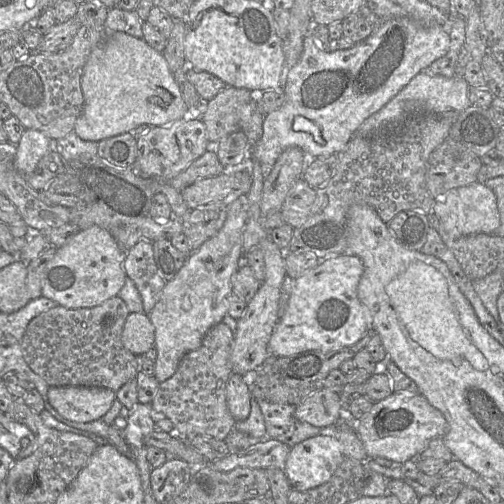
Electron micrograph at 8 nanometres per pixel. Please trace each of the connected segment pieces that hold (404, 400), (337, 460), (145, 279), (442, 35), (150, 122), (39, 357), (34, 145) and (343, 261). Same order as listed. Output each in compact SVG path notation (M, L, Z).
M393 392L390 396L374 402L356 421L355 430L369 459L382 457L399 463L417 459L432 439L444 437L447 431L443 414L419 392Z
M317 434L291 447L285 473L292 489L307 491L330 480L344 458L337 438Z
M141 240L126 252L124 269L137 287L143 312L149 314L160 299L166 281L159 275L154 259L154 241Z
M408 17L393 18L382 22L363 41L345 50L324 51L313 41L313 25L303 42L303 52L298 62L287 70L283 88L283 105L265 115L263 133L251 148L250 158L257 161L265 171L270 171L281 154L288 148L300 148L306 155L316 159L343 151L364 121L385 106L417 74L444 56L450 47L450 34L441 26L425 27Z
M104 29L104 38L84 67L81 88L84 104L74 132L86 141L98 142L141 126L166 126L188 117L181 89L162 52L125 32Z
M115 296L93 308L70 309L57 305L34 317L22 339L22 353L30 368L49 386L103 387L119 390L140 371L141 357L132 354L122 343L124 324L130 311L120 297Z
M26 129L16 144L15 168L25 176L31 174L50 149L51 139L36 129Z
M346 251L321 259L316 267L296 278L287 306L269 341L272 357L311 350L329 352L356 343L370 328L370 315L357 295L363 270L362 260Z

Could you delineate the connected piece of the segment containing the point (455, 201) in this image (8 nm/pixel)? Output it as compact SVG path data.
M476 181L467 186L453 189L435 199L432 213L439 218L445 230L450 234L468 236L484 233L492 235L500 226L496 195L482 182Z

